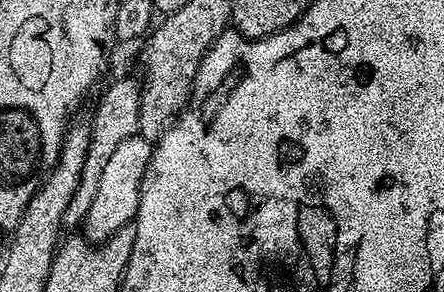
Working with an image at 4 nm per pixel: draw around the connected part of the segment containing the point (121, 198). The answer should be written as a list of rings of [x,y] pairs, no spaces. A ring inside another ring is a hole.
[[[139,133],[118,144],[113,155],[109,157],[105,170],[101,175],[101,183],[95,192],[90,212],[84,221],[85,235],[89,241],[100,243],[112,235],[118,228],[129,225],[136,217],[137,206],[140,203],[140,186],[145,176],[145,170],[152,155],[153,141],[144,138]]]

